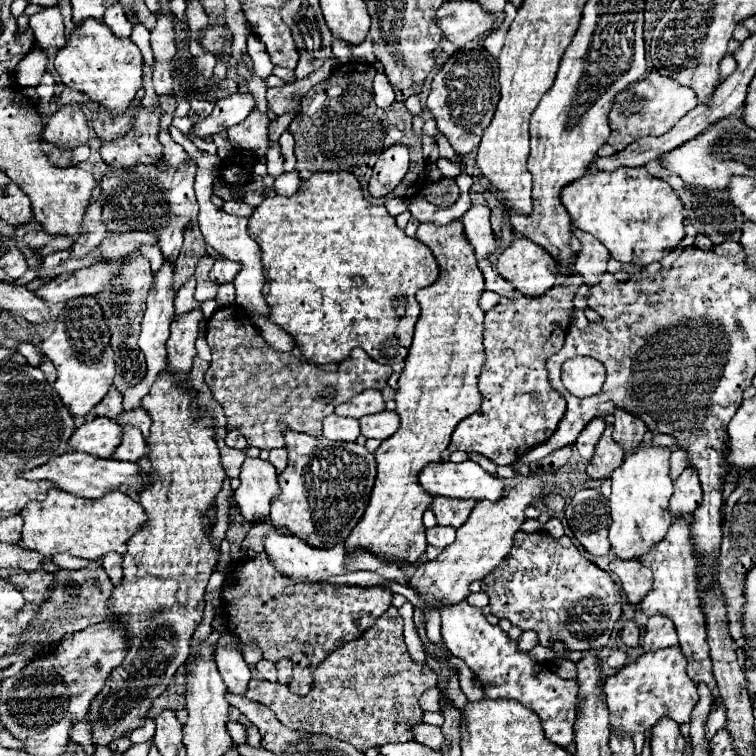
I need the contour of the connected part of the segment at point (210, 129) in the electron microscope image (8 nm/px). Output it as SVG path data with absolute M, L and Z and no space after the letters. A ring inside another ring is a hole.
M234 92L234 94L218 100L214 112L206 120L196 124L192 128L192 132L198 138L214 136L216 132L222 132L222 130L246 120L246 116L254 110L254 106L256 106L254 94L250 94L250 92Z

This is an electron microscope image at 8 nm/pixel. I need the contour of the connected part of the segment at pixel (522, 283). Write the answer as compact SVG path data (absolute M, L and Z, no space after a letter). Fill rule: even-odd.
M516 236L514 242L500 254L496 270L524 296L540 296L558 280L556 260L524 236Z

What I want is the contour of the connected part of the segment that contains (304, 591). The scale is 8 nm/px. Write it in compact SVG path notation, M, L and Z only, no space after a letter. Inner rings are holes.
M264 552L260 556L238 562L230 570L228 580L230 582L222 588L228 632L238 636L240 642L256 644L262 650L264 658L270 662L290 658L294 662L294 676L288 686L296 694L308 694L312 684L312 672L328 656L328 652L334 652L340 644L360 636L392 604L392 590L384 586L336 586L328 582L296 582L288 576L280 576L280 572L272 568L272 562L264 556Z

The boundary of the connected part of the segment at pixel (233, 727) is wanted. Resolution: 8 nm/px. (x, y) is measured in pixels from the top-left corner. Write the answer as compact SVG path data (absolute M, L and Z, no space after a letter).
M228 720L228 732L230 732L230 736L232 736L232 740L236 744L244 744L246 742L246 726L244 724Z

